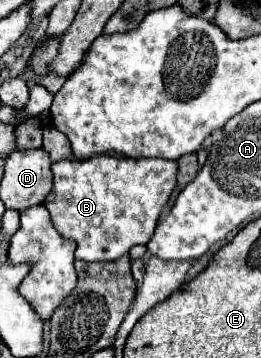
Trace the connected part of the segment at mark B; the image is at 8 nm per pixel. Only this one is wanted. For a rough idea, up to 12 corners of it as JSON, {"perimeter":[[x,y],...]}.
{"perimeter":[[60,160],[42,206],[108,262],[146,244],[176,162]]}

